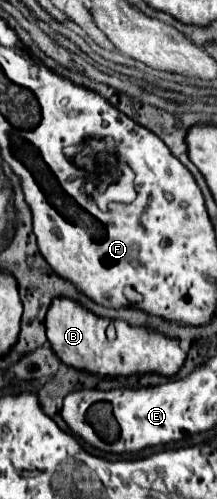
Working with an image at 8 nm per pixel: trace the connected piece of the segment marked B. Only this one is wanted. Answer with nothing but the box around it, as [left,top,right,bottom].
[47,298,185,376]

